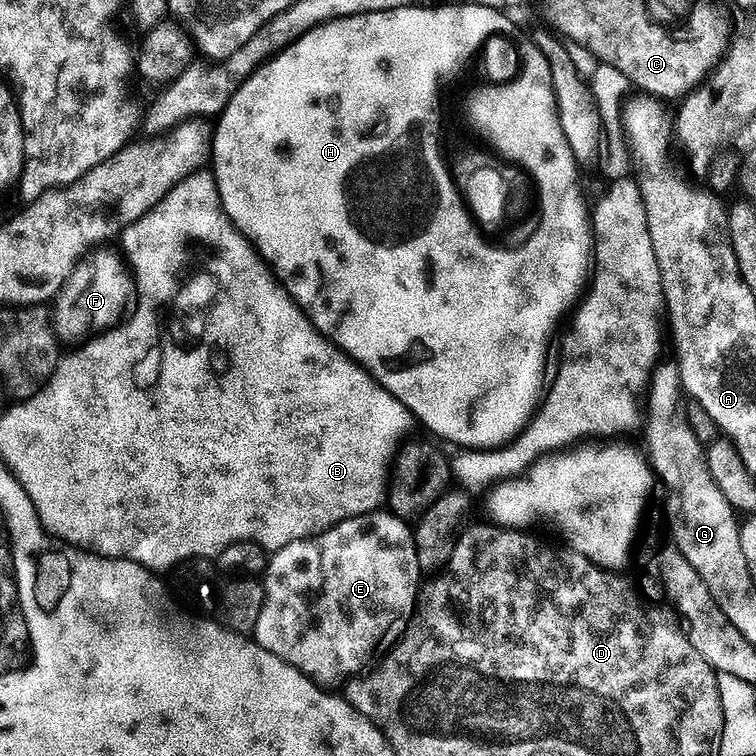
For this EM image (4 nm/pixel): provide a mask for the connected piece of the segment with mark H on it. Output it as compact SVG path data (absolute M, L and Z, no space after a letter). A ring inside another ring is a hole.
M472 2L472 4L456 4L456 5L454 5L454 6L448 6L448 7L446 7L446 8L419 8L419 6L413 6L413 7L411 7L411 8L395 8L395 9L394 9L394 10L390 10L390 11L389 11L389 12L367 12L367 13L366 13L366 14L358 14L358 15L357 15L357 16L346 16L346 17L344 17L344 19L342 19L342 20L331 20L331 21L330 21L330 22L329 22L329 24L320 24L320 25L319 25L319 26L317 26L317 27L316 27L316 28L312 28L312 29L310 29L310 31L309 31L309 32L307 32L307 33L306 33L306 34L302 34L302 35L301 35L301 36L299 36L299 38L298 38L298 39L296 39L296 40L295 40L295 42L293 42L293 44L288 44L288 45L287 45L287 46L286 46L286 47L285 47L285 48L284 48L284 49L282 49L282 50L281 50L281 52L277 52L277 53L276 53L276 55L275 55L275 56L270 56L270 57L268 57L268 59L267 59L267 60L265 60L265 61L264 61L264 63L263 63L263 64L261 64L261 65L260 65L260 67L258 67L258 68L256 68L256 69L254 69L254 71L252 71L252 72L251 72L251 73L250 73L250 74L249 74L249 76L247 76L247 78L245 78L245 79L244 79L244 81L243 81L243 82L241 82L241 83L240 83L240 85L238 85L238 86L237 86L237 87L236 87L236 92L235 92L235 94L234 94L234 95L233 95L233 96L231 96L231 98L230 98L230 99L228 99L228 105L226 105L226 107L224 107L224 109L222 109L222 110L221 110L221 112L220 112L220 114L219 114L219 117L218 117L218 119L217 119L217 120L216 120L216 121L215 121L215 124L214 124L214 131L213 131L213 133L212 133L212 142L211 142L211 145L210 145L210 171L211 171L211 174L212 174L212 177L213 177L213 179L214 179L214 180L215 180L215 187L216 187L216 193L217 193L217 195L219 195L219 196L220 196L220 206L221 206L221 208L223 208L223 210L224 210L224 212L225 212L225 213L226 213L226 214L227 214L227 216L228 216L228 217L229 217L229 218L230 218L230 222L231 222L231 223L232 223L232 224L233 224L233 225L234 225L234 227L236 227L236 228L237 228L237 230L239 230L239 232L240 232L240 233L241 233L241 234L242 234L242 235L244 235L244 237L245 237L245 239L247 239L247 240L248 240L248 241L249 241L249 243L251 243L251 244L252 244L252 247L253 247L253 248L255 248L255 249L256 249L256 251L257 251L257 252L258 252L258 253L259 253L259 256L260 256L260 259L261 259L261 260L263 260L263 261L264 261L264 263L265 263L265 264L267 264L267 265L268 265L268 267L269 267L269 268L271 268L271 270L272 270L272 274L273 274L273 276L275 276L275 277L276 277L276 279L277 279L277 280L279 280L279 282L280 282L280 287L281 287L281 288L283 288L283 289L284 289L284 291L285 291L285 292L287 292L287 293L288 293L288 297L290 297L290 299L291 299L291 300L292 300L292 301L293 301L293 302L295 302L295 304L297 304L297 305L298 305L298 306L299 306L299 307L300 307L300 308L301 308L301 310L303 310L303 312L305 312L305 314L307 314L307 316L308 316L308 321L309 321L309 322L310 322L310 323L311 323L311 324L312 324L312 325L314 325L314 327L316 327L316 329L318 329L318 330L319 330L319 332L321 332L321 333L322 333L322 334L323 334L323 336L324 336L324 337L325 337L325 339L327 339L327 340L329 340L329 341L331 341L331 342L332 342L332 344L334 344L334 345L335 345L335 346L336 346L336 348L337 348L337 349L339 349L339 351L340 351L340 352L342 352L342 353L343 353L343 354L344 354L344 355L345 355L345 356L347 356L347 357L348 357L348 359L349 359L349 360L352 360L352 361L355 361L355 362L356 362L356 364L358 364L358 365L359 365L359 366L360 366L360 367L362 367L362 368L364 368L364 369L365 369L365 371L367 371L367 372L369 372L369 373L371 373L371 375L372 375L372 376L373 376L373 377L374 377L374 379L375 379L375 380L376 380L376 381L378 381L378 382L379 382L379 384L381 384L381 385L382 385L382 386L383 386L383 388L385 388L385 390L386 390L386 391L387 391L387 392L389 392L389 393L390 393L390 394L394 394L394 398L398 398L398 402L402 402L402 406L406 406L406 407L407 407L407 408L408 408L408 409L410 409L410 411L411 411L411 412L412 412L412 415L413 415L413 417L415 417L415 419L416 419L416 420L417 420L417 421L419 421L419 423L420 423L420 420L421 420L421 422L422 422L422 423L424 423L424 424L425 424L425 426L426 426L426 427L428 427L428 428L429 428L429 430L430 430L430 431L432 431L432 432L433 432L433 434L434 434L434 435L436 435L436 436L441 436L441 438L442 438L442 439L444 439L444 440L449 440L449 442L450 442L450 443L452 443L452 444L460 444L460 445L458 445L458 446L459 446L459 447L460 447L460 448L461 448L461 449L491 449L491 448L498 448L498 447L501 447L501 446L503 446L503 445L505 445L505 444L507 444L507 443L509 443L509 442L511 442L511 441L513 441L513 440L515 440L515 439L516 439L516 437L517 437L517 436L519 436L519 435L520 435L520 433L521 433L521 432L523 432L523 431L524 431L524 429L525 429L525 428L527 428L527 427L528 427L528 425L529 425L529 423L530 423L530 421L531 421L531 419L532 419L532 417L533 417L533 415L534 415L534 413L535 413L535 412L536 412L536 411L537 411L537 408L538 408L538 400L537 400L537 402L536 402L536 400L535 400L535 398L534 398L534 397L532 397L532 396L488 396L488 395L490 395L490 394L491 394L491 392L492 392L492 391L494 391L494 390L495 390L495 388L500 388L500 387L502 387L502 386L503 386L503 384L509 384L509 386L510 386L510 387L512 387L512 388L516 388L516 387L518 387L518 386L519 386L519 384L528 384L528 383L530 383L530 382L531 382L531 380L532 380L532 388L533 388L533 390L534 390L534 391L536 391L536 392L540 392L540 391L541 391L541 393L543 393L543 392L544 392L544 391L545 391L545 388L546 388L546 378L545 378L545 382L544 382L544 359L546 359L546 358L547 358L547 356L548 356L548 335L550 335L550 334L551 334L551 332L552 332L552 331L554 331L554 330L555 330L555 328L556 328L556 323L558 323L558 322L559 322L559 320L560 320L560 315L562 315L562 314L563 314L563 312L564 312L564 311L566 311L566 310L567 310L567 308L568 308L568 307L570 307L570 308L569 308L569 309L571 309L571 308L572 308L572 307L573 307L573 305L575 305L575 304L576 304L576 303L577 303L577 301L579 301L579 300L580 300L580 299L581 299L581 296L582 296L582 293L583 293L583 292L584 292L584 291L585 291L585 288L586 288L586 281L587 281L587 280L588 280L588 279L589 279L589 276L590 276L590 257L591 257L591 256L592 256L592 245L593 245L593 242L592 242L592 226L591 226L591 223L590 223L590 208L589 208L589 205L588 205L588 204L587 204L587 203L586 203L586 204L585 204L585 205L584 205L584 196L583 196L583 194L582 194L582 193L580 193L580 184L579 184L579 182L578 182L578 181L576 181L576 171L578 171L578 165L577 165L577 163L576 163L576 159L575 159L575 158L574 158L574 154L573 154L573 153L572 153L572 151L571 151L571 150L570 150L570 146L569 146L569 145L568 145L568 143L567 143L567 142L566 142L566 134L562 134L562 126L561 126L561 125L560 125L560 119L559 119L559 118L558 118L558 116L557 116L557 114L556 114L556 95L555 95L555 94L554 94L554 90L553 90L553 89L552 89L552 74L551 74L551 72L550 72L550 70L549 70L549 69L548 69L548 63L547 63L547 62L546 62L546 58L545 58L545 57L544 57L544 55L541 55L541 54L540 54L540 55L537 55L537 56L536 56L536 57L535 57L535 58L534 58L534 59L531 59L531 60L530 60L530 61L529 61L529 62L528 62L528 63L527 63L527 64L526 64L526 67L525 67L525 70L524 70L524 76L520 76L520 80L516 80L516 84L512 84L512 88L496 88L496 87L495 87L495 86L485 86L485 84L484 84L484 83L477 83L477 84L476 84L476 85L475 85L475 88L474 88L474 89L476 89L476 92L472 92L472 93L468 93L468 92L464 92L464 93L462 93L462 94L461 94L461 96L460 96L460 92L459 92L459 90L458 90L458 89L456 89L456 88L448 88L448 87L450 87L450 86L451 86L451 84L452 84L452 80L451 80L451 78L450 78L450 77L448 77L448 76L452 76L452 75L454 75L454 74L455 74L455 72L460 72L460 71L462 71L462 72L464 72L464 71L465 71L465 70L468 70L468 69L469 69L469 68L470 68L470 67L471 67L471 65L472 65L472 63L473 63L473 62L474 62L474 58L475 58L475 57L476 57L476 55L477 55L477 54L478 54L478 46L479 46L479 45L481 45L481 43L482 43L482 41L483 41L483 40L485 40L485 37L488 37L488 36L489 36L489 35L490 35L490 34L494 34L494 33L495 33L495 32L502 32L502 31L504 31L504 29L505 29L505 28L506 28L506 27L507 27L507 24L508 24L508 20L507 20L507 18L506 18L506 19L505 19L505 18L504 18L504 16L505 16L505 13L504 13L504 12L503 12L503 11L501 11L501 9L499 9L499 8L487 8L487 7L486 7L486 6L482 6L482 5L481 5L481 4L479 4L479 2ZM443 96L445 96L445 98L446 98L446 99L448 99L448 105L444 105L444 104L443 104L443 102L442 102L442 101L440 101L440 99L442 99L442 98L443 98Z

